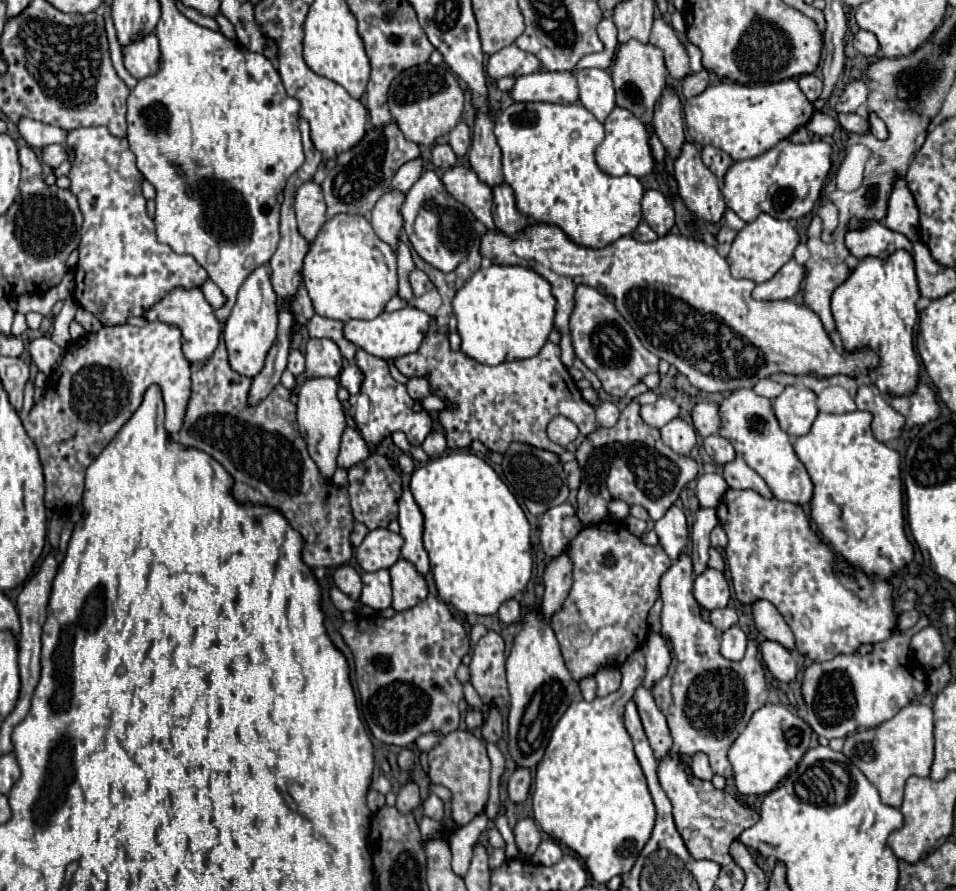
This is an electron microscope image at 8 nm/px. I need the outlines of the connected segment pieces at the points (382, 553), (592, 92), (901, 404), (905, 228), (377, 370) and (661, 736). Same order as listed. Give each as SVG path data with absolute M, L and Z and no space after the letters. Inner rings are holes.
M374 529L356 549L356 561L364 571L380 571L392 567L400 559L404 539L388 529Z
M582 69L576 75L580 89L580 103L600 121L612 113L614 103L614 85L610 71L604 69Z
M918 383L910 395L890 399L890 405L900 415L906 417L906 429L914 425L924 425L940 415L940 405L936 403L936 395L924 383Z
M896 179L896 191L888 197L884 225L892 231L904 233L910 241L918 241L918 207L904 179Z
M358 349L356 353L356 361L354 361L362 373L364 373L364 383L362 383L362 393L366 393L370 397L370 419L366 425L360 427L360 433L364 437L364 441L368 443L370 453L376 451L376 447L380 445L386 437L390 437L394 431L402 431L408 437L410 445L420 445L422 439L430 433L432 427L432 419L426 411L414 413L412 411L412 399L406 393L406 385L400 385L392 379L390 371L388 371L388 363L384 359L378 359L374 355L368 355L366 351Z
M640 685L636 689L632 701L638 707L644 731L646 731L648 741L650 741L650 747L652 747L656 759L660 759L672 747L672 737L670 737L670 731L668 731L668 725L666 725L666 717L658 709L658 705L654 703L654 697L652 697L650 689L644 687L644 685Z

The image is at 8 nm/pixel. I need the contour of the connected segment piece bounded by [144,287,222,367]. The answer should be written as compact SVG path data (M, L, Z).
M198 287L190 289L190 291L186 291L186 289L170 291L158 305L154 305L150 311L146 311L144 317L148 321L160 321L160 323L180 327L180 331L182 331L182 353L188 359L188 363L196 365L196 367L204 367L204 363L216 351L220 335L222 335L222 327L220 327L218 319L214 317L214 309L208 305L208 301L204 299L204 295Z

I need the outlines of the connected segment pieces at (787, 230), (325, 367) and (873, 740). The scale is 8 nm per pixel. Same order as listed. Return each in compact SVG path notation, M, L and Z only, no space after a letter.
M760 213L752 223L746 223L746 227L738 231L732 243L732 249L728 253L732 275L736 279L750 279L754 283L764 283L772 279L772 275L776 275L776 271L792 259L798 241L798 231L788 221L774 219L768 213Z
M310 339L306 345L306 371L296 377L296 387L308 379L332 377L338 379L342 371L342 355L338 347L328 339Z
M922 703L906 705L896 717L882 723L878 729L860 731L844 741L842 753L858 765L866 779L880 791L882 803L890 807L900 807L904 799L904 783L912 777L928 777L934 759L934 737L932 737L932 707Z

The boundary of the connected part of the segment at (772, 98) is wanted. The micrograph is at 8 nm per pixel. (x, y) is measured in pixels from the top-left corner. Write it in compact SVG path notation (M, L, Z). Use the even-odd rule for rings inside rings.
M723 79L684 103L684 121L692 143L718 147L734 161L752 159L790 137L814 115L812 103L800 91L796 79L776 83L742 84Z

